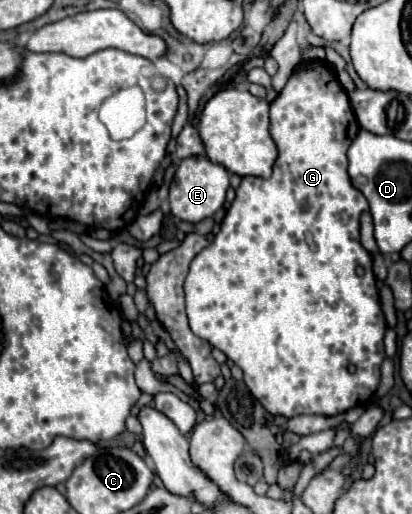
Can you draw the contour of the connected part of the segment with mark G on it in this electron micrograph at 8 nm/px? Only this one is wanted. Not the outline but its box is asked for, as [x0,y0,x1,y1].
[184,62,386,418]

